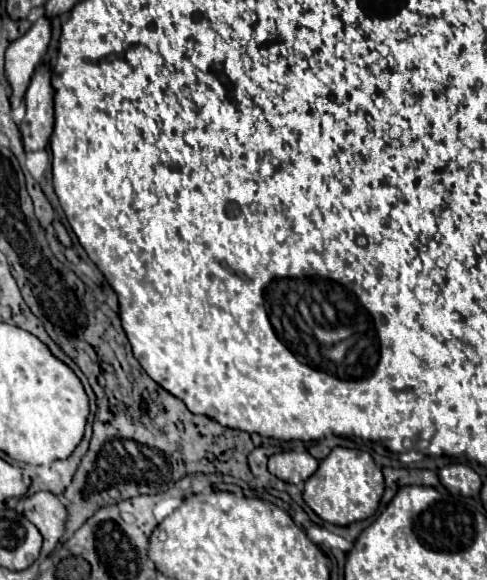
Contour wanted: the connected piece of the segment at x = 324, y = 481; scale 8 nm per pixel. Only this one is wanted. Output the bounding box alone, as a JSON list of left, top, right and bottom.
[303,446,384,526]

